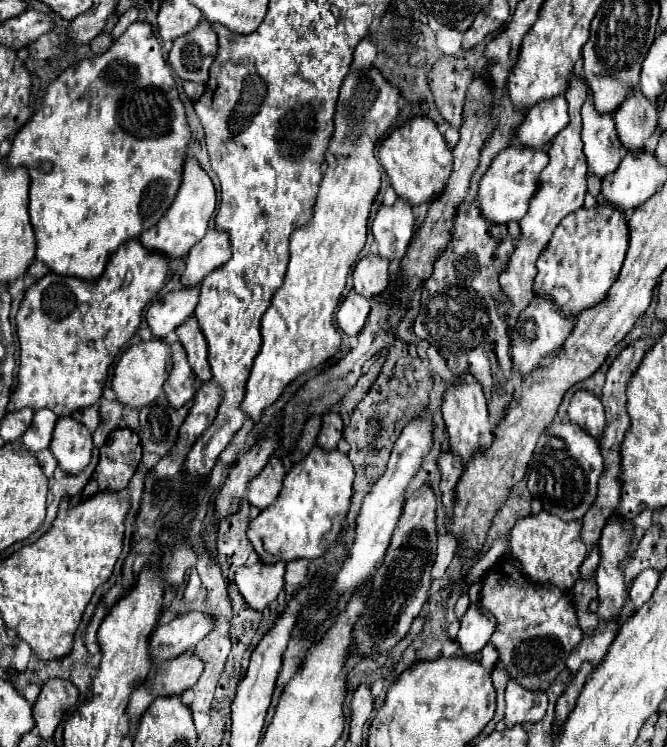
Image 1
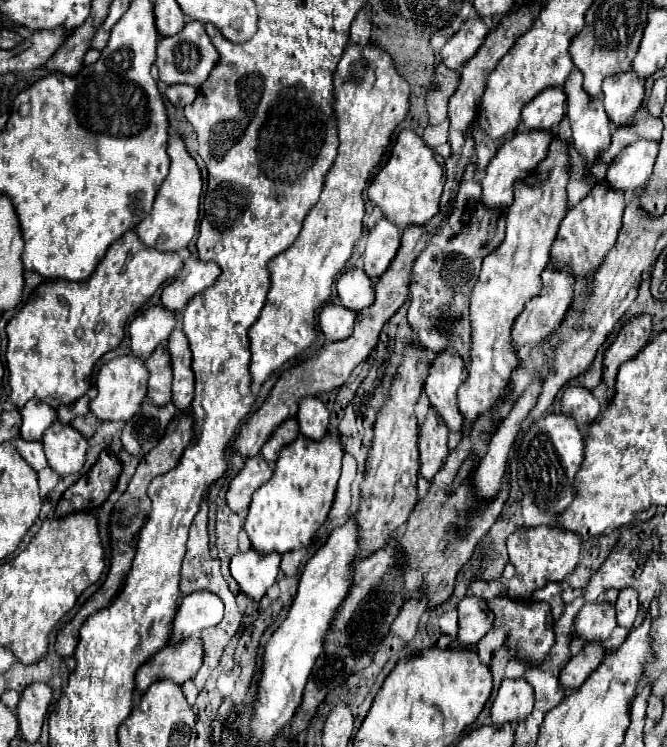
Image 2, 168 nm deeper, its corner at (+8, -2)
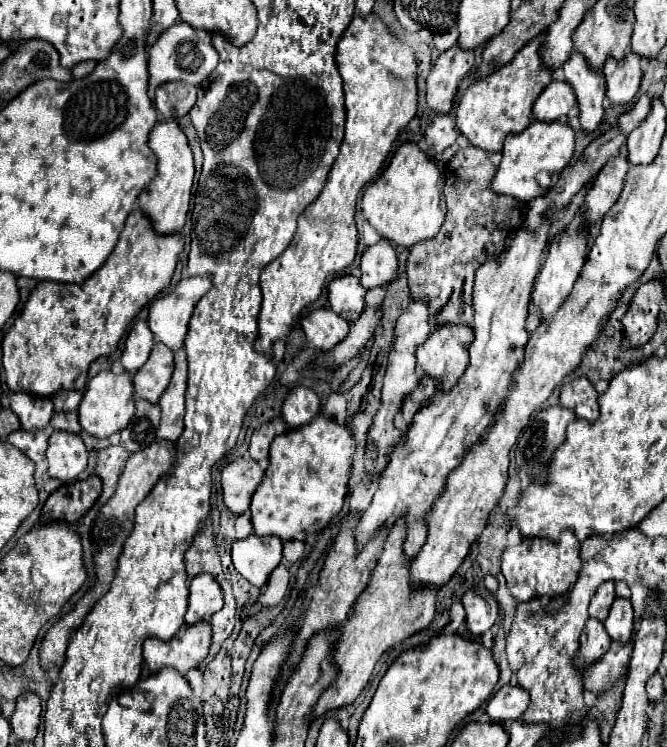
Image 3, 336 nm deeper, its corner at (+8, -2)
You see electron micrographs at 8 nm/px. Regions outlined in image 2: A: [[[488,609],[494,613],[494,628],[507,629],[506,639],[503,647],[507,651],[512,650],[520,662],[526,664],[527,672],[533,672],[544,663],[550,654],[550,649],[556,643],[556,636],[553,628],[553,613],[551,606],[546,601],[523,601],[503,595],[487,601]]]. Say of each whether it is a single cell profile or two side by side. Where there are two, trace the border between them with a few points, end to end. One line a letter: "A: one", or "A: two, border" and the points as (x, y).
A: one

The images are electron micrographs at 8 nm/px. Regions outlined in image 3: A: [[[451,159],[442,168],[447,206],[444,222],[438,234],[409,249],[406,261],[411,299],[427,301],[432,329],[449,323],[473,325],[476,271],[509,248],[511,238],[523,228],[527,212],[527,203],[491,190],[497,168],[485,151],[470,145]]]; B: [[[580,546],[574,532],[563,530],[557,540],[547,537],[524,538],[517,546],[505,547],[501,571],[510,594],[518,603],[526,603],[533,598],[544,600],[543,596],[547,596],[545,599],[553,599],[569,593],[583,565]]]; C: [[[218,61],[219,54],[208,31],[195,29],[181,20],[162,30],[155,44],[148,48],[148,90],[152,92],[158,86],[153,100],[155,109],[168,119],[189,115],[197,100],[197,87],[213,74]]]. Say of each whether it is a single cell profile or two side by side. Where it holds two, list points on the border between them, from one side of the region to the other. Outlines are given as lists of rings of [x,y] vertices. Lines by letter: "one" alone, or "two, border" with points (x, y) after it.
A: one
B: one
C: two, border (158, 86), (164, 81), (180, 80), (196, 87)

